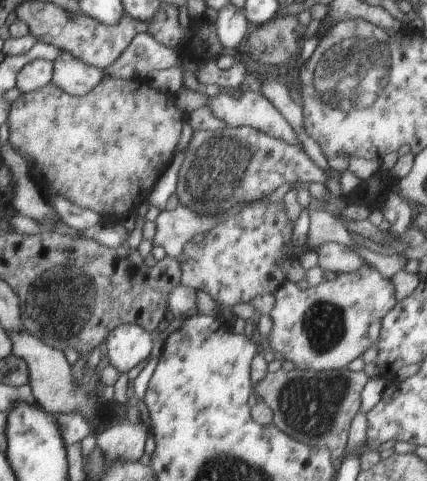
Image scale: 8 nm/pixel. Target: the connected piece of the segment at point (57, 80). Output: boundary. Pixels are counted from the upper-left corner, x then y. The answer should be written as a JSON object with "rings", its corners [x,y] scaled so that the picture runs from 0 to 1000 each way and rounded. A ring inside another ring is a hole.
{"rings":[[[152,106],[126,127],[122,175],[162,198],[194,202],[220,189],[222,179],[230,179],[246,160],[248,154],[237,143],[194,131],[185,121]]]}

